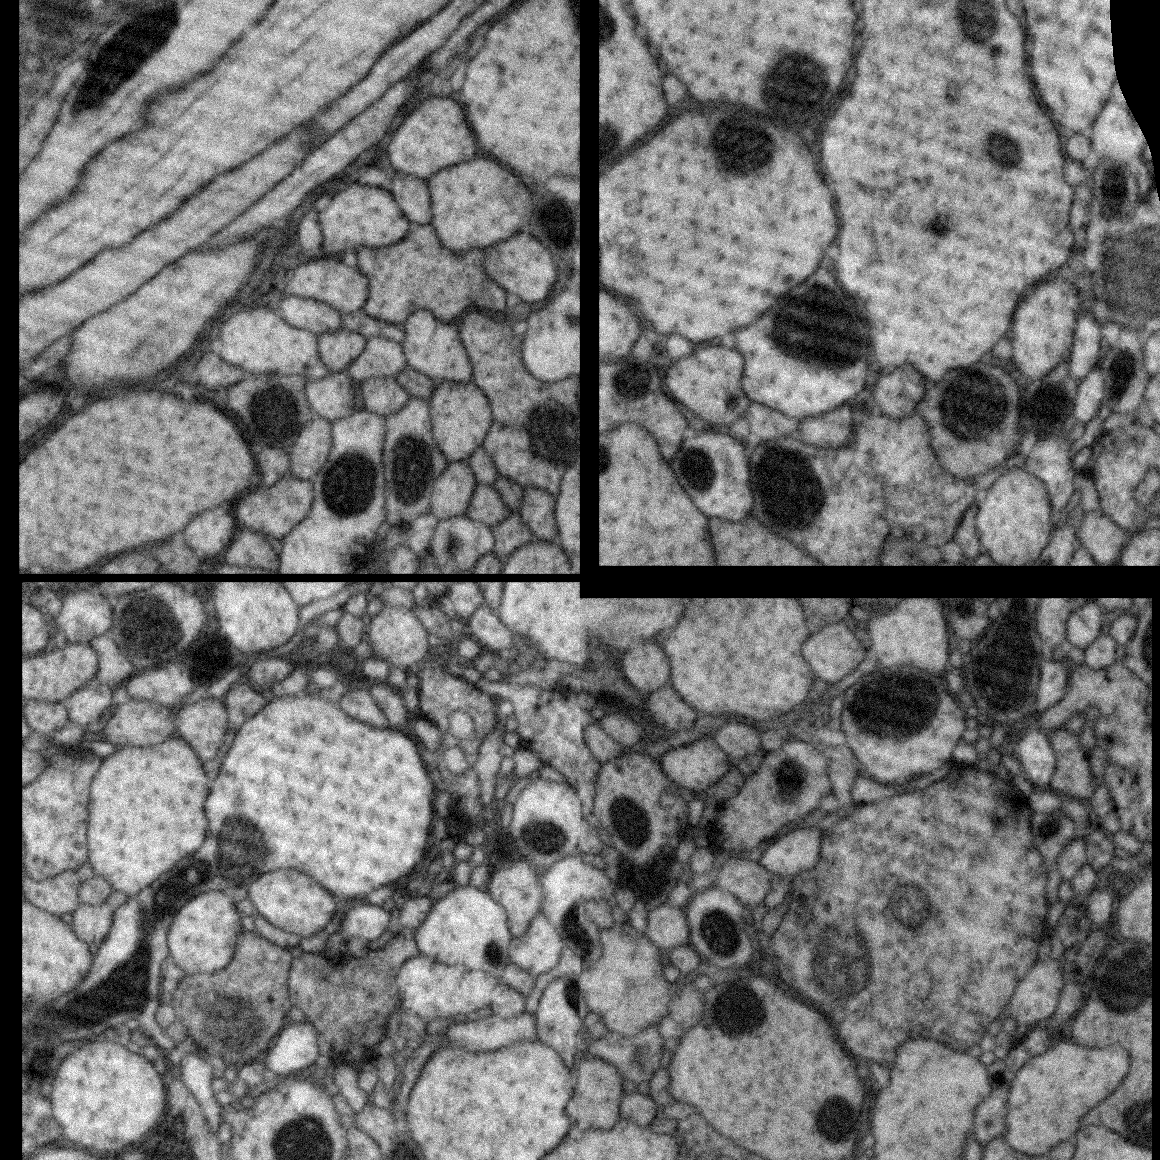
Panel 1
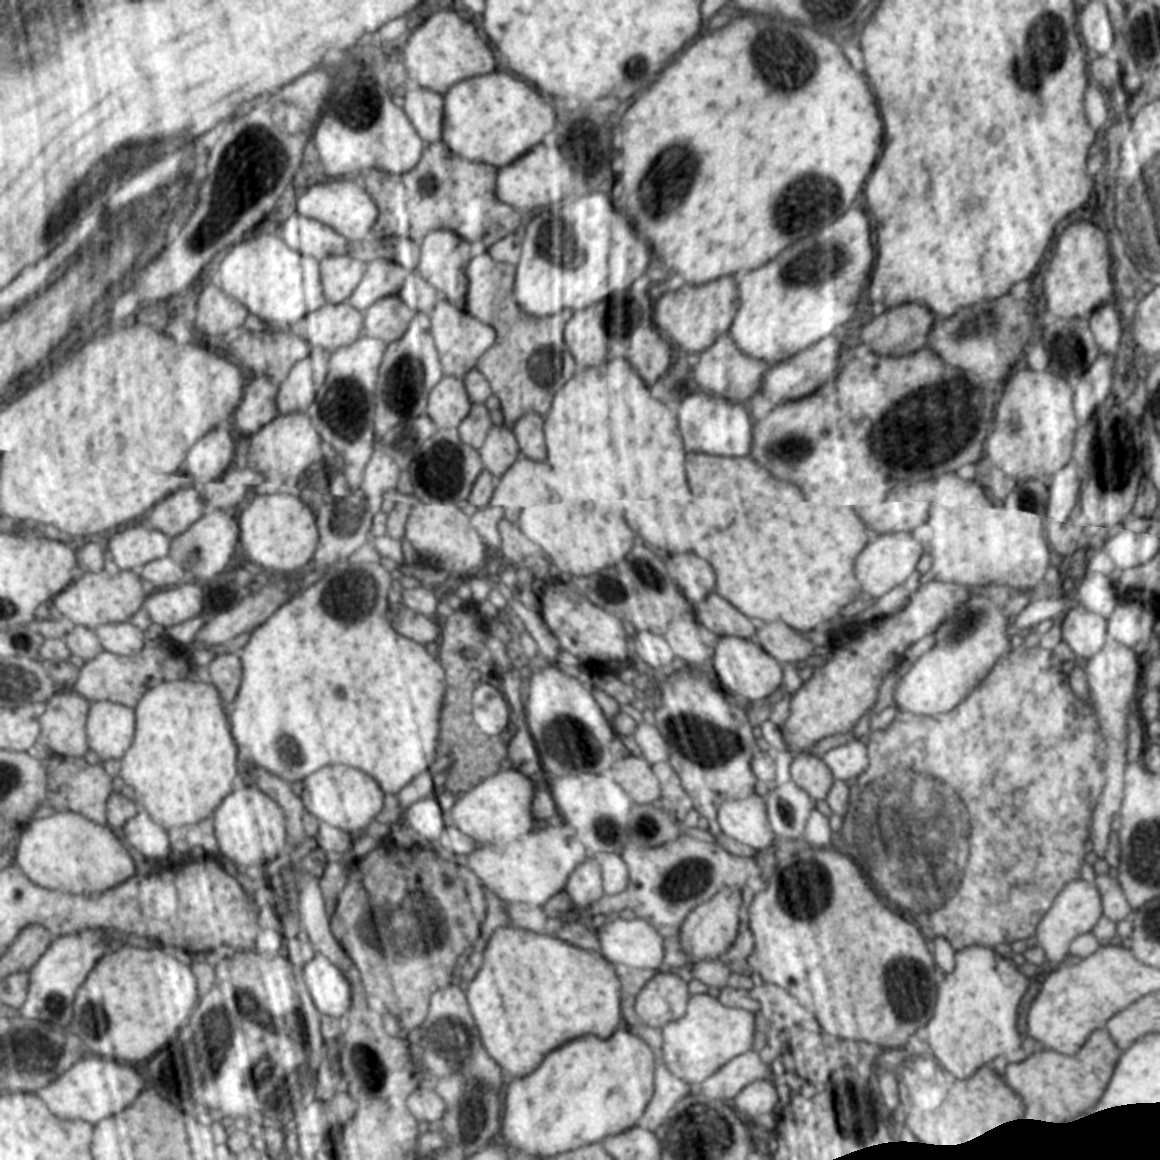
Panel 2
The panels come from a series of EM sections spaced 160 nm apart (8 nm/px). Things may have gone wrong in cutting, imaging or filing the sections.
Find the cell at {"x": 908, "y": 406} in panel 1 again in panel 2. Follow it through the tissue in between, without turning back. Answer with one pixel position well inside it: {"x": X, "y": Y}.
{"x": 900, "y": 331}

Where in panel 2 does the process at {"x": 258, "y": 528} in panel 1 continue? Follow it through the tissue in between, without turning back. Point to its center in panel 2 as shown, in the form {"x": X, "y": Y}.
{"x": 305, "y": 481}

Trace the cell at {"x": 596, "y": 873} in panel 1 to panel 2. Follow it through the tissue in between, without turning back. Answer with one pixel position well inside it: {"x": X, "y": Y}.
{"x": 633, "y": 776}

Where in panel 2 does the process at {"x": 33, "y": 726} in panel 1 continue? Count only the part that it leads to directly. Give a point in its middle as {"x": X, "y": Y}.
{"x": 82, "y": 643}

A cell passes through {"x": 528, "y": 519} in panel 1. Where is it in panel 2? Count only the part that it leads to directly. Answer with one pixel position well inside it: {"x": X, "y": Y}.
{"x": 529, "y": 432}

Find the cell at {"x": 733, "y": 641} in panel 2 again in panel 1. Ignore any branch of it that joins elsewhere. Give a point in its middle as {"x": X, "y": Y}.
{"x": 697, "y": 766}

